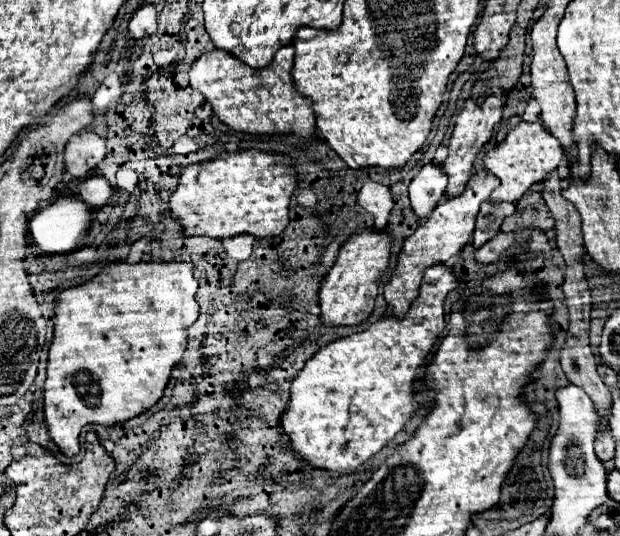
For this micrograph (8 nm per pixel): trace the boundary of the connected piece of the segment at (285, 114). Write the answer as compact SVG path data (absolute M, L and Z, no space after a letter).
M283 46L269 68L255 70L229 52L213 50L191 64L189 80L211 104L215 116L231 130L247 134L297 134L311 142L315 138L315 116L311 112L311 102L293 86L293 54L293 46Z

